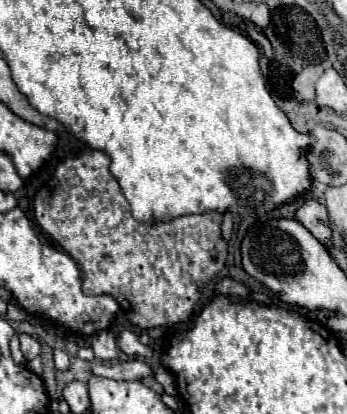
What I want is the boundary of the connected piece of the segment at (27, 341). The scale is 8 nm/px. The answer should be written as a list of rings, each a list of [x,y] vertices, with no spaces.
[[[20,333],[20,349],[26,357],[26,361],[32,361],[36,355],[40,355],[40,345],[34,337],[26,335],[26,333]]]

